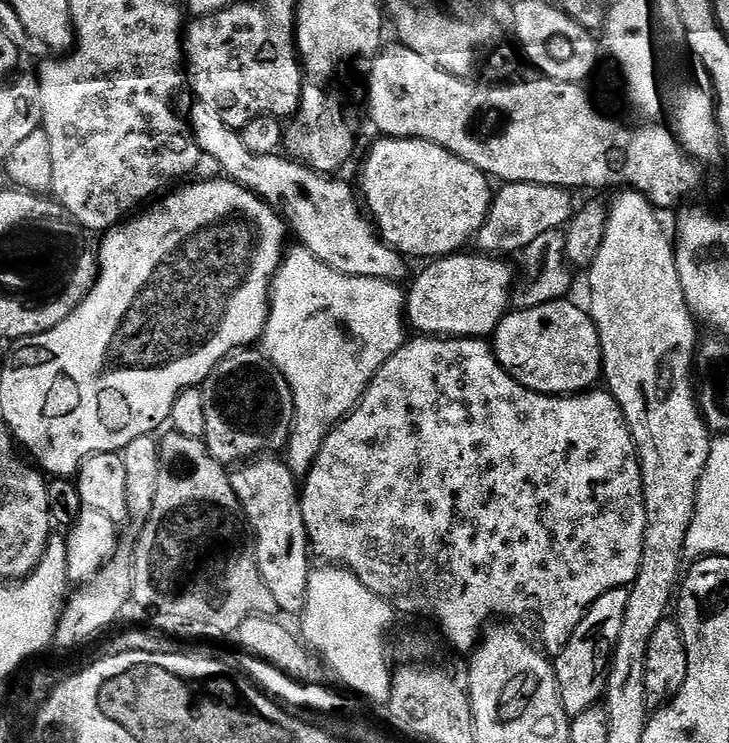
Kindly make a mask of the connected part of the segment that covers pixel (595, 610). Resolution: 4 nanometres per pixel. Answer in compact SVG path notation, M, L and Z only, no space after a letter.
M615 588L602 594L602 598L590 606L582 622L578 622L570 642L566 642L560 655L555 657L558 694L570 718L582 714L582 710L597 707L603 701L604 688L608 685L608 670L612 666L612 652L616 649L618 633L622 630L627 601L628 588Z

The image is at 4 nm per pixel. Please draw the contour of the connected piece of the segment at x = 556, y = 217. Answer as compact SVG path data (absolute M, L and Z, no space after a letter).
M530 182L504 184L493 195L492 205L488 211L486 222L474 241L475 247L484 254L508 254L504 252L523 253L524 249L534 242L534 238L542 238L542 234L563 229L574 215L573 193L567 188L558 186L542 186Z

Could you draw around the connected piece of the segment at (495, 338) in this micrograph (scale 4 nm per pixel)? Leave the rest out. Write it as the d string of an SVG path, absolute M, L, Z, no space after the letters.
M565 298L562 300L555 300L554 302L546 302L542 306L530 306L529 308L510 310L502 318L502 322L498 322L496 331L493 332L490 337L492 350L496 354L496 361L503 366L506 370L506 374L510 374L510 378L514 378L522 386L526 386L538 394L546 394L547 396L574 396L595 389L597 385L601 383L604 370L604 359L602 358L602 342L598 338L598 330L594 326L591 315L589 315L585 309L583 312L578 305L571 304L570 301L571 299Z

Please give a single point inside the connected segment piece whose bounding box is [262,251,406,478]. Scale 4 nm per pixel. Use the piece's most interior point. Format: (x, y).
(329, 340)

